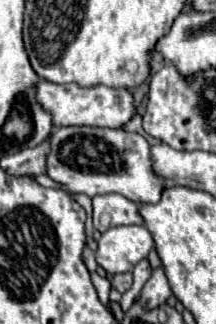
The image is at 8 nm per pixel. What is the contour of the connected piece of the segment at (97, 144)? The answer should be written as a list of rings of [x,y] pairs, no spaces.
[[[57,128],[51,136],[47,174],[69,192],[81,192],[89,198],[113,192],[137,204],[155,204],[167,188],[167,180],[153,170],[149,142],[141,134],[125,132],[123,128]]]

